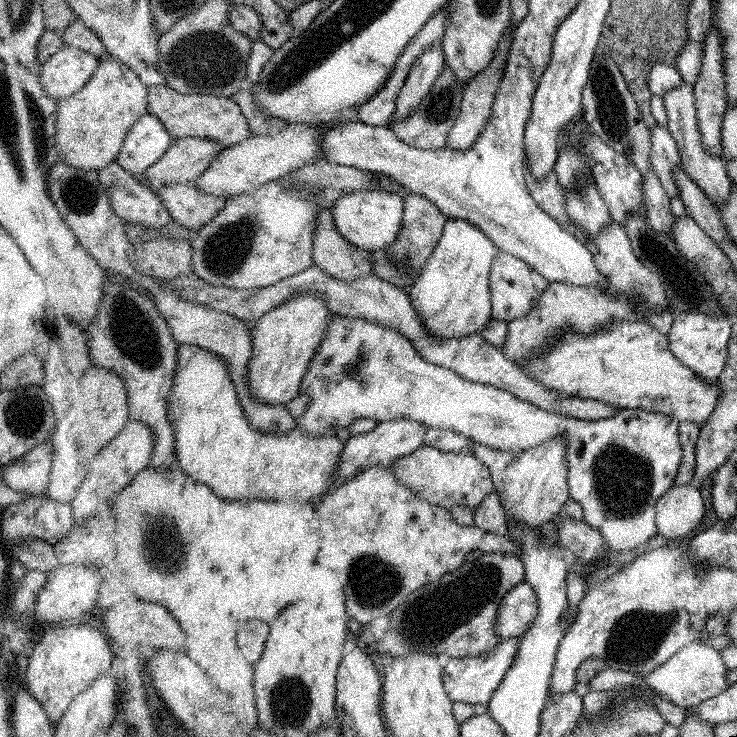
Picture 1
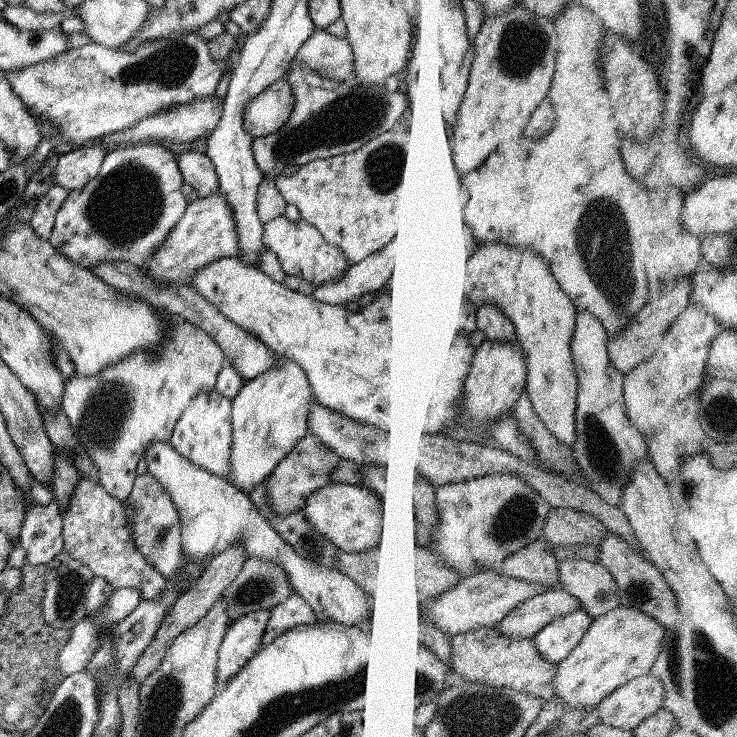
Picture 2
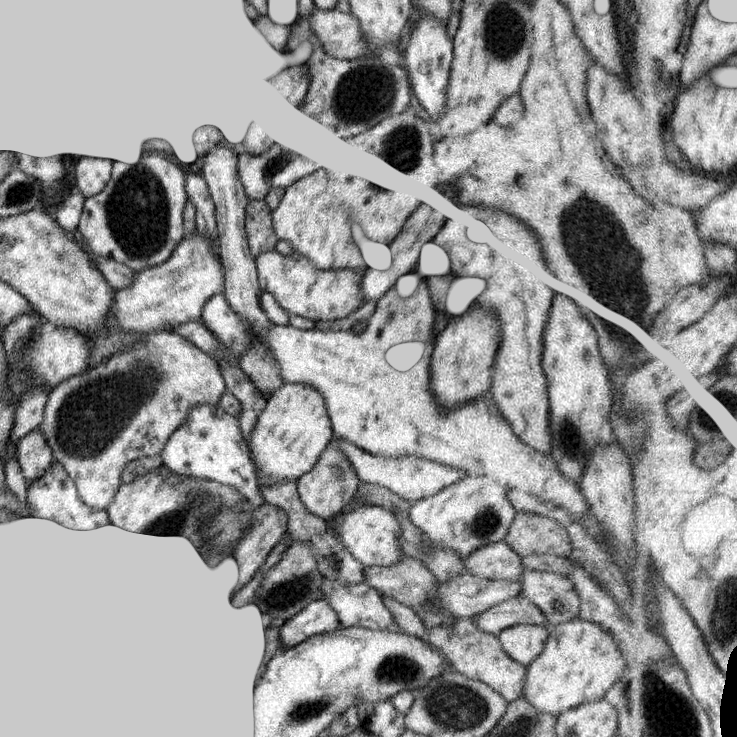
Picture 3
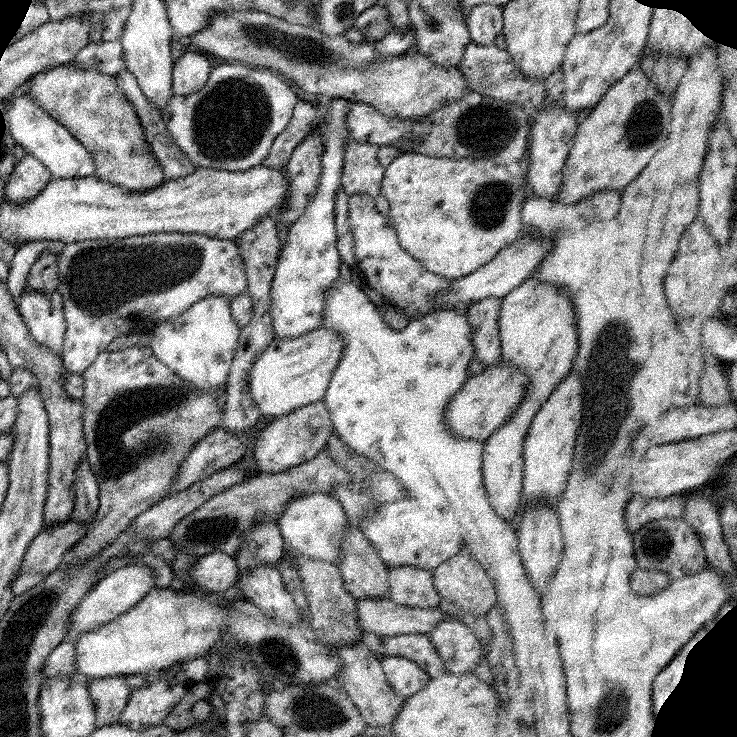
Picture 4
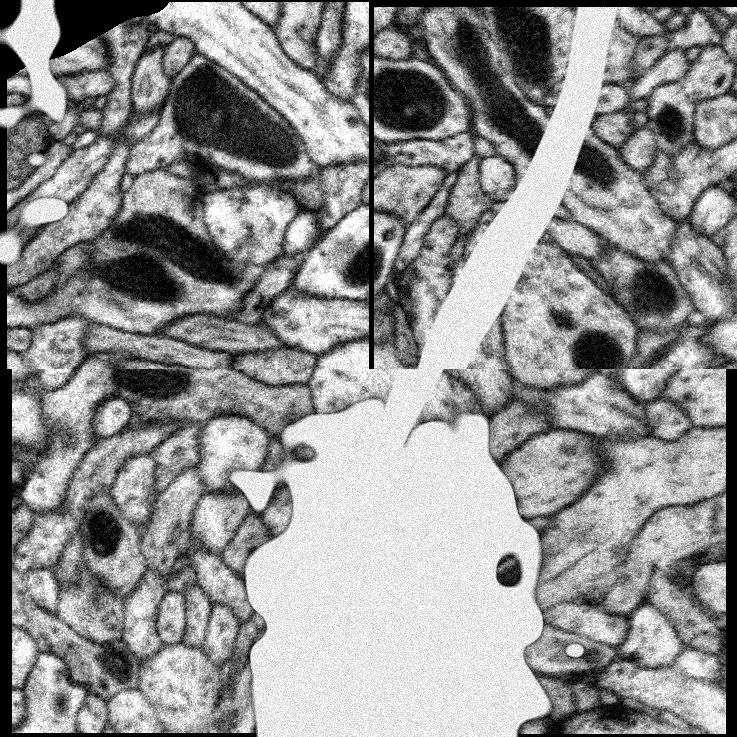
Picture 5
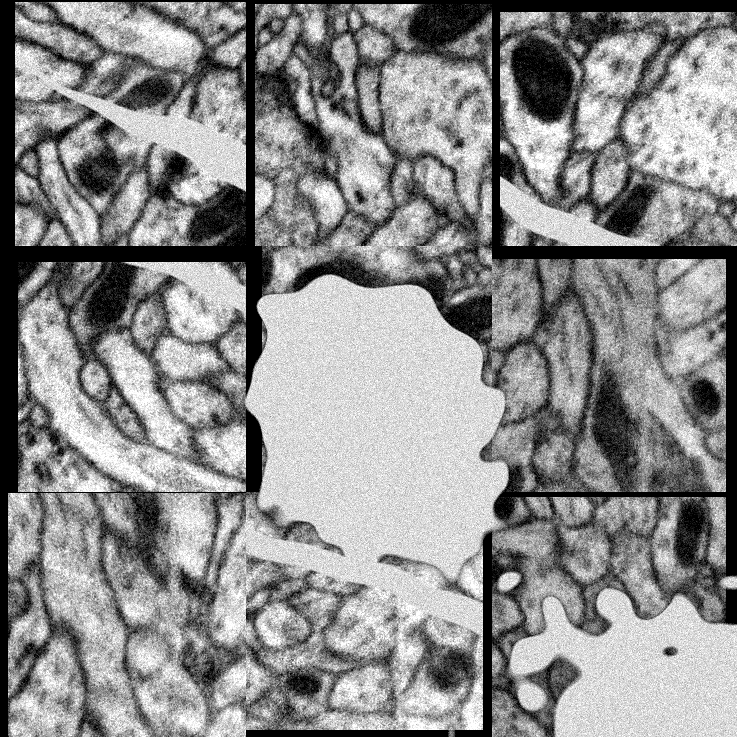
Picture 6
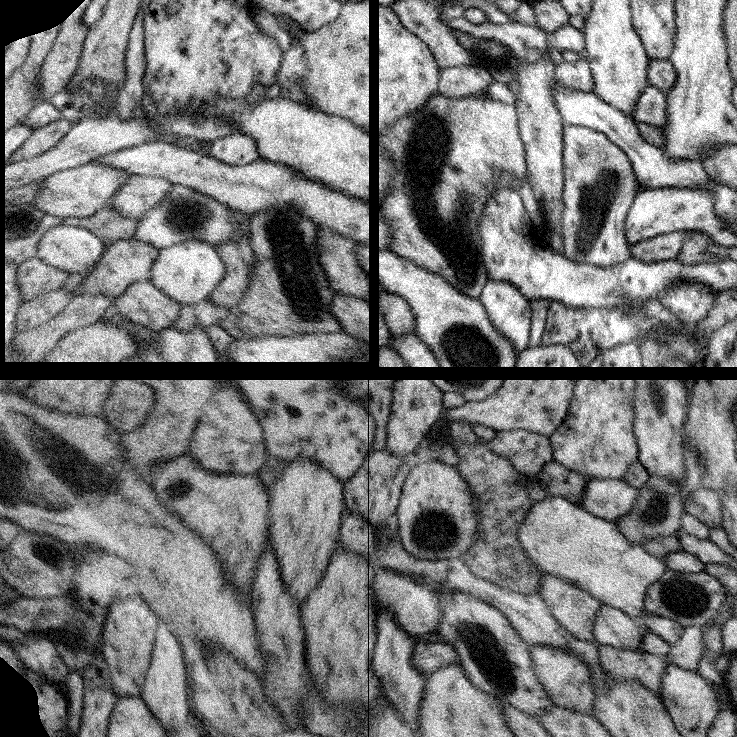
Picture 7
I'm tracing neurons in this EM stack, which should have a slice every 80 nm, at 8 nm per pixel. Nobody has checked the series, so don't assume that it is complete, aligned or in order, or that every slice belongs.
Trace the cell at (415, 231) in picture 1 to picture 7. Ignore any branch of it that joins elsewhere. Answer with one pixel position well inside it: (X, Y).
(355, 316)

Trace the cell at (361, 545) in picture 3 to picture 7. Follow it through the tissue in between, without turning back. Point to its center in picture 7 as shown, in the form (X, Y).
(184, 271)

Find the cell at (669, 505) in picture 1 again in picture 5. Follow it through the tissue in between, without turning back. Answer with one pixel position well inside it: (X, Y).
(395, 43)

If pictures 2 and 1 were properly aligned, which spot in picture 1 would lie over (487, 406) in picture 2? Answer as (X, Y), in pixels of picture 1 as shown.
(277, 349)

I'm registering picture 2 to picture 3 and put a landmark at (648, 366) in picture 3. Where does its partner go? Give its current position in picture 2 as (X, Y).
(647, 361)

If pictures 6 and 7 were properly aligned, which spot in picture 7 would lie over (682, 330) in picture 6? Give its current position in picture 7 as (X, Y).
(117, 590)

